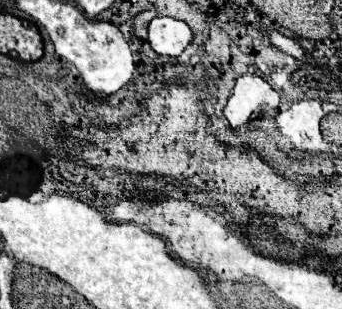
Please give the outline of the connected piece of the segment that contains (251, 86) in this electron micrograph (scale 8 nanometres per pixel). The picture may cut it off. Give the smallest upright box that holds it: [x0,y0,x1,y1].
[223,74,279,128]

